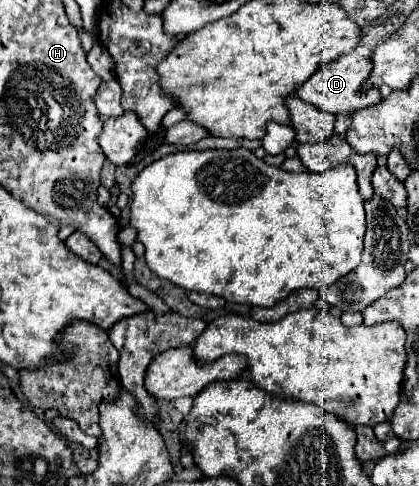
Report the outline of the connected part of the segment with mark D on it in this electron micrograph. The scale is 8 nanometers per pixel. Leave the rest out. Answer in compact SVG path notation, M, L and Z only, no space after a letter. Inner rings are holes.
M357 52L343 54L337 60L331 60L331 62L323 64L323 66L319 66L319 70L305 84L301 84L297 88L297 96L303 98L309 104L315 104L315 106L331 112L331 114L351 116L355 110L361 110L365 106L375 106L375 104L379 104L383 100L378 89L364 90L363 88L365 80L371 74L371 68L373 68L373 62L369 58L359 56Z

